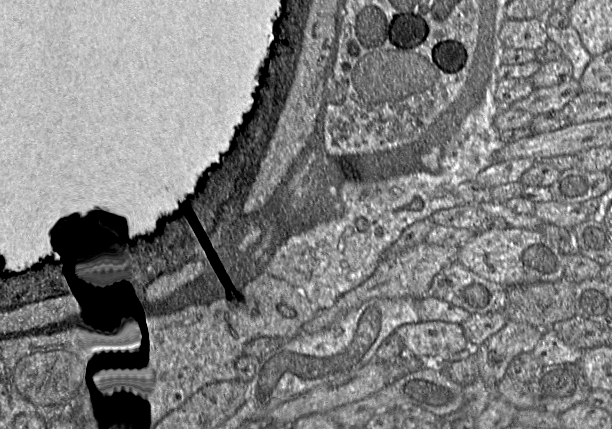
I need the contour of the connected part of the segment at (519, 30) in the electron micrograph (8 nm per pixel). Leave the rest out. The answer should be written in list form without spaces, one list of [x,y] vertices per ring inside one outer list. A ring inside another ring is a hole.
[[[541,18],[506,19],[499,32],[505,48],[537,50],[549,39]]]

